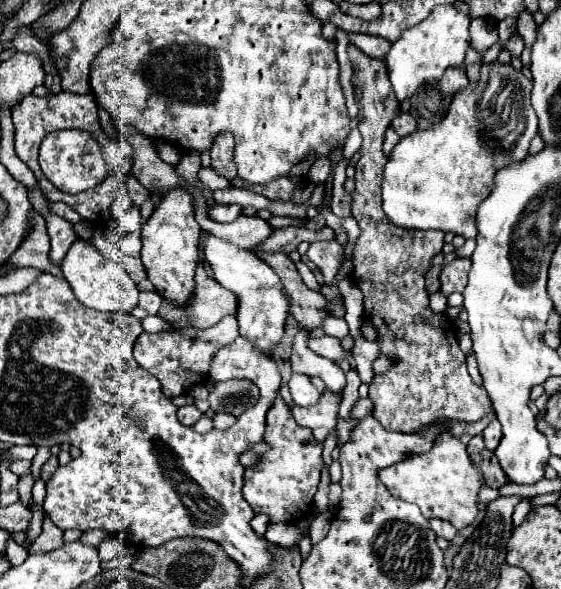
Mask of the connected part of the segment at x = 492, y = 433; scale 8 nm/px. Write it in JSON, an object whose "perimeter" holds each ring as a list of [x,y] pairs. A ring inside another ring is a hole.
{"perimeter":[[[492,420],[490,426],[484,430],[484,444],[486,444],[486,448],[488,448],[490,452],[494,452],[496,446],[498,446],[498,442],[500,442],[500,438],[502,438],[500,424],[498,424],[498,420]]]}

